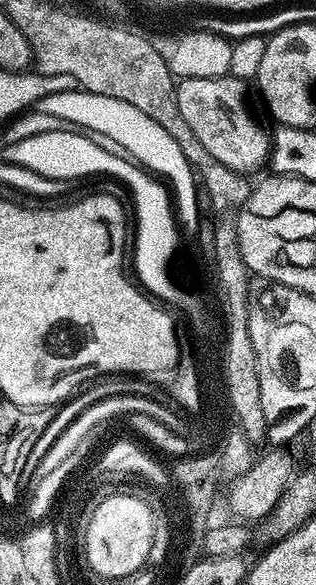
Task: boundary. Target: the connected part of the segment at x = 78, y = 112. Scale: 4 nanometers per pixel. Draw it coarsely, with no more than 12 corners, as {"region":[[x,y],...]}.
{"region":[[81,87],[34,110],[107,134],[147,171],[176,182],[186,230],[196,226],[180,144],[142,110]]}

